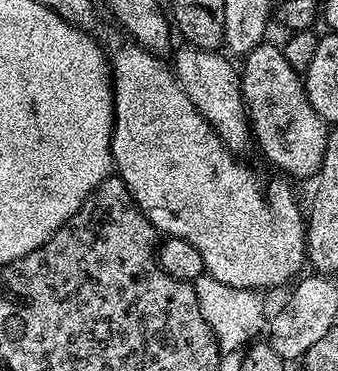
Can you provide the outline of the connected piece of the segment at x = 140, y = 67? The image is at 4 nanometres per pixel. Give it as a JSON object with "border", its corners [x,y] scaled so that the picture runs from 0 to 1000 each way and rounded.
{"border":[[[379,119],[382,124],[358,124],[337,146],[328,146],[328,218],[334,226],[334,375],[328,377],[328,410],[334,412],[334,445],[340,450],[343,477],[364,485],[364,496],[376,507],[376,518],[393,531],[393,547],[423,571],[423,582],[435,582],[435,593],[464,620],[467,633],[497,636],[503,642],[527,642],[530,647],[553,647],[553,658],[571,660],[577,668],[589,668],[589,690],[601,690],[601,712],[607,714],[607,736],[636,744],[636,755],[660,755],[660,765],[683,765],[683,776],[731,776],[734,782],[757,782],[763,787],[784,787],[793,771],[831,771],[840,760],[864,763],[870,752],[893,736],[891,714],[905,714],[908,698],[902,690],[902,612],[908,606],[905,580],[879,558],[879,534],[867,526],[867,512],[852,501],[858,493],[843,491],[808,491],[784,512],[784,491],[746,458],[743,450],[710,437],[704,418],[692,407],[680,404],[675,394],[657,383],[654,369],[642,364],[618,340],[618,329],[604,318],[595,305],[583,299],[577,286],[565,280],[565,270],[553,270],[553,248],[541,248],[541,237],[524,221],[524,208],[512,202],[509,186],[497,175],[482,178],[479,167],[462,148],[444,143],[441,135],[423,132],[402,119]]]}

